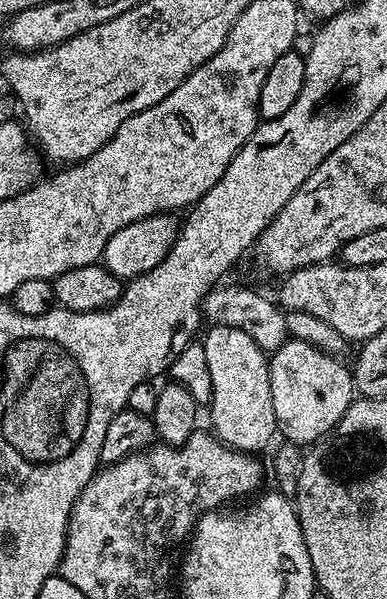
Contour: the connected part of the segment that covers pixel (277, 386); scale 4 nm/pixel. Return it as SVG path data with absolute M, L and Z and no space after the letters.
M289 339L278 351L272 352L269 360L271 373L271 405L275 405L277 430L294 445L312 445L322 439L355 398L353 372L341 364L335 355L320 351L307 341Z

